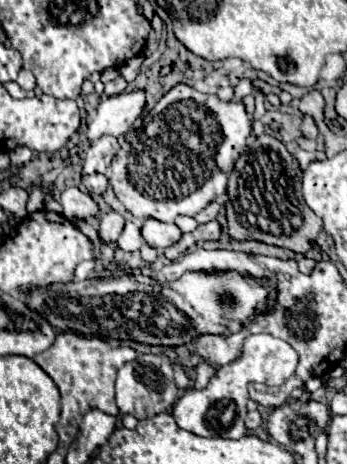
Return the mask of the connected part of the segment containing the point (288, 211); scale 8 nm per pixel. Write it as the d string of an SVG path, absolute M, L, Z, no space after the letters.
M258 136L238 158L230 178L228 178L228 202L226 202L226 216L228 216L228 232L236 240L258 240L264 244L288 248L296 254L306 254L312 250L312 242L318 240L322 230L322 218L318 218L302 198L302 170L296 158L286 150L282 142L272 136Z

